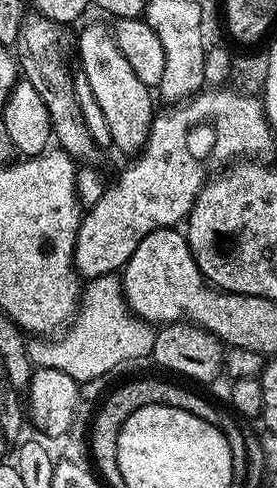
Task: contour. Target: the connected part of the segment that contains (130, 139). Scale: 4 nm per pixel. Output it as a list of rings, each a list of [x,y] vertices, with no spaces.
[[[87,26],[77,34],[77,58],[83,65],[81,77],[89,82],[94,99],[101,108],[105,124],[111,133],[111,146],[119,149],[126,156],[134,156],[147,143],[153,121],[151,110],[152,91],[141,80],[137,80],[137,72],[133,72],[125,56],[121,56],[121,48],[117,48],[115,35],[103,26]]]

